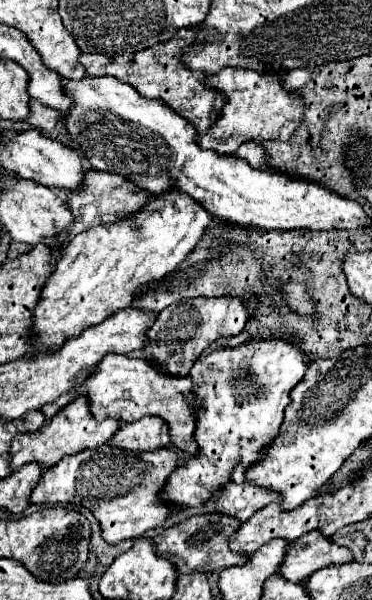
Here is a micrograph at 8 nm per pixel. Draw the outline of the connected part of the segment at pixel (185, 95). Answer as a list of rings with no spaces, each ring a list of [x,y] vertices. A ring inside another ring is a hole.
[[[197,27],[181,29],[181,31],[177,31],[177,35],[173,39],[169,39],[165,43],[157,43],[139,53],[117,55],[117,57],[107,57],[103,53],[81,53],[79,61],[85,67],[85,73],[89,77],[111,75],[123,83],[129,83],[133,89],[137,89],[147,99],[163,99],[175,113],[179,113],[201,135],[205,135],[207,129],[219,117],[225,97],[221,93],[217,93],[215,89],[205,87],[203,79],[199,79],[199,75],[195,75],[181,63],[181,51],[185,47],[189,47],[189,43],[193,43],[193,39],[197,39],[197,37],[205,39],[207,35],[213,35],[213,31],[205,31],[205,29],[197,29]]]

